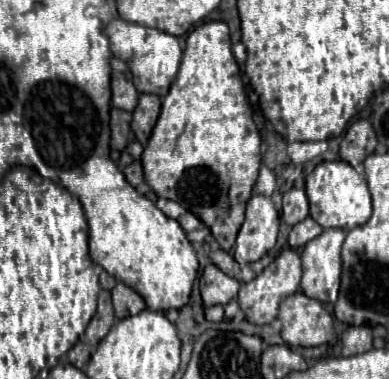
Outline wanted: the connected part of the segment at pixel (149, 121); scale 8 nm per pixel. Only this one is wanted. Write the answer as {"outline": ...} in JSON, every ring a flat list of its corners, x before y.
{"outline":[[140,95,138,97,138,105,132,113,130,129,142,145,146,145,146,141,152,133,152,127,156,125,156,119,160,115,160,109,162,109,162,101,158,95]]}

